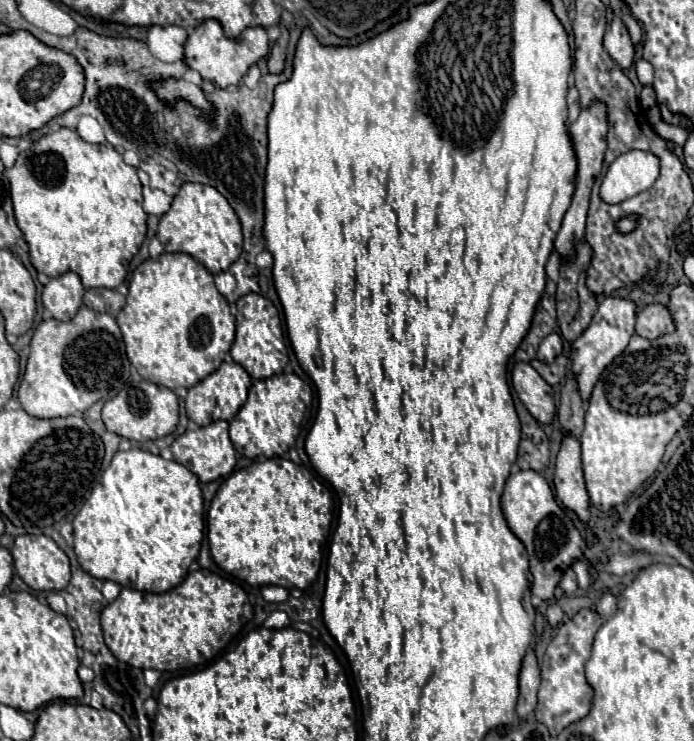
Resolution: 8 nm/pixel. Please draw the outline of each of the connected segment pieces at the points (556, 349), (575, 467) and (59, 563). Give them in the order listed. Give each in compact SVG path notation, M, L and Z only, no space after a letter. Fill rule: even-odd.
M553 332L549 336L545 336L545 340L539 344L539 350L537 350L537 358L541 362L553 362L555 356L559 356L563 350L563 338Z
M573 436L563 438L561 450L557 454L555 492L565 508L573 510L581 522L589 522L589 494L583 480L581 446Z
M45 534L17 536L11 554L17 574L31 590L63 590L71 580L67 554Z

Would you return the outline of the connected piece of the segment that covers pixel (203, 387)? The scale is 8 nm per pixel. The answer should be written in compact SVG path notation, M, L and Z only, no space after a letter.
M223 362L213 374L209 374L205 380L189 388L189 394L185 398L185 410L187 416L197 424L197 426L207 426L215 420L231 420L247 400L247 390L251 386L249 374L235 362Z

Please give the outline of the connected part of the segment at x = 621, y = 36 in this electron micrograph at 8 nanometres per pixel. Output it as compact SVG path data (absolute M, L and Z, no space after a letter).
M619 18L613 20L609 32L605 34L603 38L603 46L607 50L607 54L623 68L623 70L629 70L635 62L635 48L633 48L633 42L629 38L629 32L627 28L623 26L623 22Z

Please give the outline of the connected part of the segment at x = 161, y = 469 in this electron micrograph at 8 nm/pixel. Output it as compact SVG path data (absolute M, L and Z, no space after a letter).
M131 448L113 456L111 466L101 476L99 488L91 492L91 496L75 516L73 548L81 568L91 576L117 582L125 588L161 594L179 586L179 582L183 582L183 578L187 576L191 562L195 562L199 556L203 528L203 494L199 478L195 478L191 470L175 460L165 460L141 448Z

